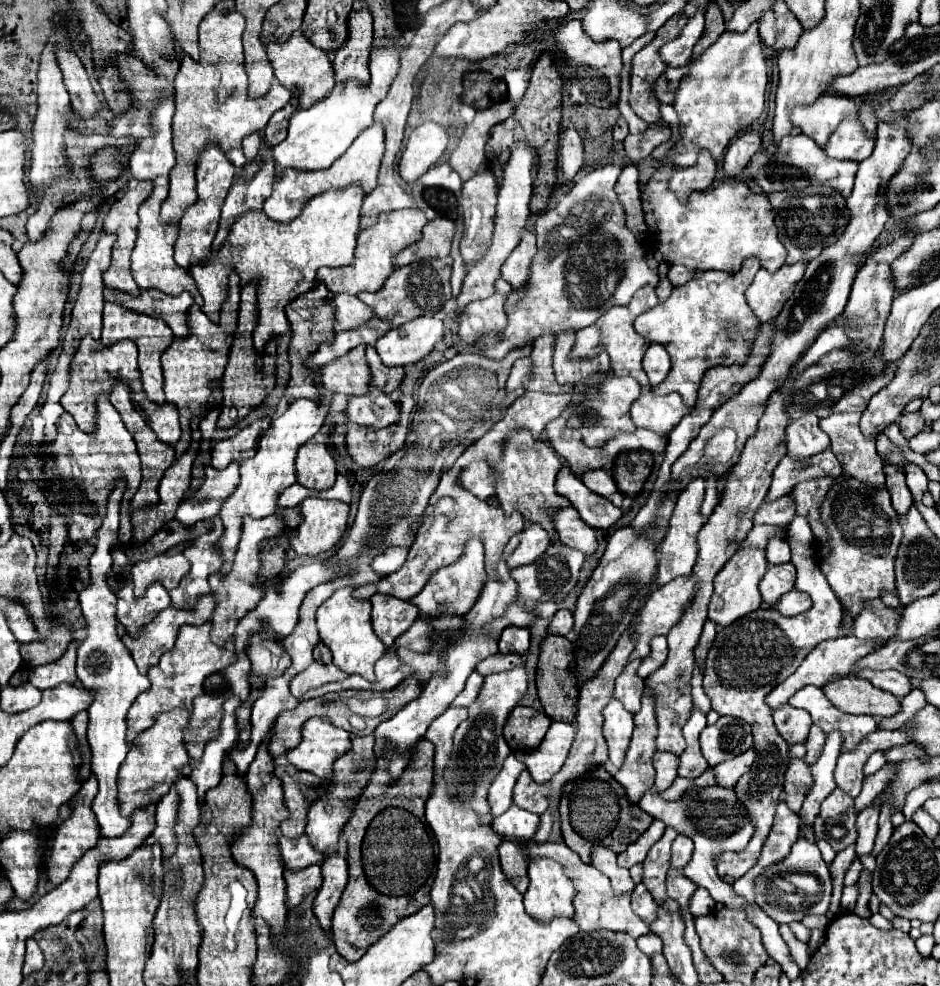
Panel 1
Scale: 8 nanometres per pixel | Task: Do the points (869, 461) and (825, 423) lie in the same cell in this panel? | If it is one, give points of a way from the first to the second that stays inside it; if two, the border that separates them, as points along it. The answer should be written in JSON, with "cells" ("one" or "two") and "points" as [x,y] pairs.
{"cells":"one","points":[[861,445]]}

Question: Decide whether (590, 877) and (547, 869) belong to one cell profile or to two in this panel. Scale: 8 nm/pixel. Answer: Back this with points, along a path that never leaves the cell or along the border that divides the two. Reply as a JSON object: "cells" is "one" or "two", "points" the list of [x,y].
{"cells":"two","points":[[529,861],[532,861],[537,856],[541,856],[550,857],[552,860],[563,864],[566,874],[574,881],[577,890],[573,901],[574,915]]}

